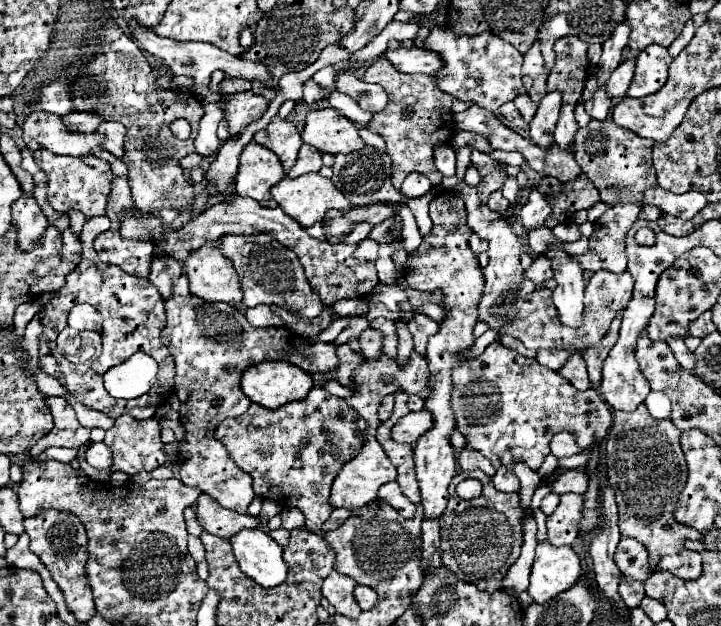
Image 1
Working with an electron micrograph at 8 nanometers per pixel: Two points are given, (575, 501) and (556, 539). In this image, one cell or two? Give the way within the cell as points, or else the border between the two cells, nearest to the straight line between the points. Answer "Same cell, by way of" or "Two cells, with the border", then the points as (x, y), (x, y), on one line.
Same cell, by way of (561, 528)

